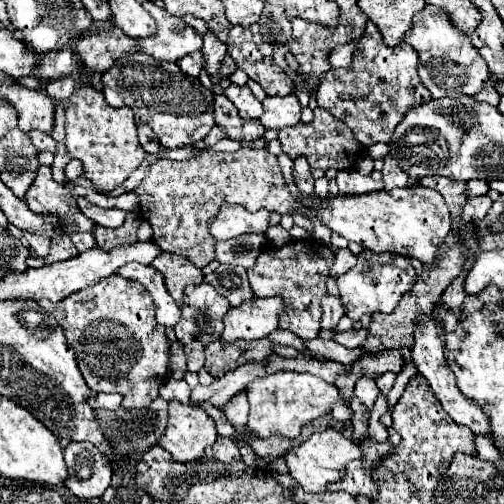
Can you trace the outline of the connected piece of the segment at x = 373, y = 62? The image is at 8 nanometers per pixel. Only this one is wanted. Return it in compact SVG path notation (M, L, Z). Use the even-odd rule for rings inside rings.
M369 20L365 34L359 38L357 60L353 68L329 70L317 88L317 104L347 124L359 144L389 144L395 126L405 118L405 114L413 106L431 100L429 90L423 86L417 74L417 56L417 50L407 44L399 44L395 48L387 46L381 38L379 28L375 28Z

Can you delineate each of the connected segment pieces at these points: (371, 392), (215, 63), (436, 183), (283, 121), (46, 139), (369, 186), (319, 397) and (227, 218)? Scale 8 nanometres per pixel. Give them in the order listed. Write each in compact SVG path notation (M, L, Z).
M367 377L360 378L354 388L354 396L358 397L371 413L379 389L375 382Z
M207 34L205 36L205 44L201 48L203 56L205 56L205 70L213 76L219 72L223 58L227 56L227 44L221 42L219 38L215 38L215 34Z
M425 176L419 182L427 188L437 190L445 198L445 202L451 210L451 216L453 216L453 230L455 230L455 226L463 226L463 222L459 222L459 214L461 214L461 206L467 200L465 182L457 182L457 180L443 178L443 176Z
M267 96L263 100L263 116L259 118L265 128L281 130L285 126L295 126L301 120L301 104L297 96Z
M29 132L29 136L31 136L35 148L39 148L39 150L49 150L49 152L53 152L53 154L57 152L57 142L55 142L51 136L41 134L41 132Z
M355 168L349 170L341 170L337 174L337 184L339 184L339 194L351 194L351 196L359 196L359 194L369 194L375 192L379 188L383 188L383 182L375 182L371 180L371 176L363 176L359 174Z
M275 372L269 376L261 376L247 386L247 398L249 398L247 426L251 426L251 430L255 430L261 438L271 436L297 438L305 424L323 416L331 416L337 422L353 420L349 400L345 400L345 396L339 390L335 390L333 384L327 384L325 380L307 372Z
M223 206L211 224L211 234L217 240L237 238L241 234L265 234L269 228L269 212L249 212L243 206Z

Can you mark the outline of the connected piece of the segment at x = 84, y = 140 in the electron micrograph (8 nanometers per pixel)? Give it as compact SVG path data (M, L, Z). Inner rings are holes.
M81 86L67 102L67 150L73 158L79 158L85 168L85 178L89 178L99 192L111 192L121 186L129 174L141 166L145 150L137 140L137 126L133 112L127 108L107 106L103 94L93 86Z

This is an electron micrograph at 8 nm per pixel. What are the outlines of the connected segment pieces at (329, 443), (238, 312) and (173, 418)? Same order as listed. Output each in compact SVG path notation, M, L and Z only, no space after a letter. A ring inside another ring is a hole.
M327 428L323 432L315 432L309 440L305 440L303 444L291 448L285 454L285 460L287 460L291 476L303 486L305 492L325 494L327 492L327 484L341 482L345 478L347 464L351 460L363 460L363 452L361 452L361 448L353 440L349 440L343 434Z
M279 296L255 298L255 302L245 302L243 306L231 308L223 322L223 340L261 340L279 328L279 316L285 310L285 302Z
M169 402L169 422L159 446L165 448L175 462L199 460L207 446L217 438L215 422L199 406Z

